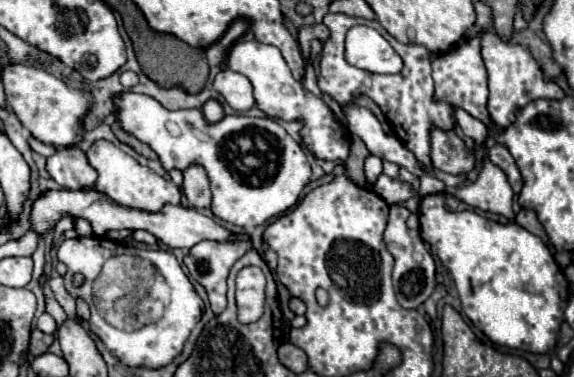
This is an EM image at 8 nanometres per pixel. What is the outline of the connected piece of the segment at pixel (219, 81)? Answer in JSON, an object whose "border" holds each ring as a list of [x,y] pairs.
{"border":[[[222,70],[214,78],[214,90],[224,96],[224,100],[230,104],[230,108],[238,112],[246,112],[254,106],[252,96],[252,84],[246,76],[234,72],[234,70]]]}

